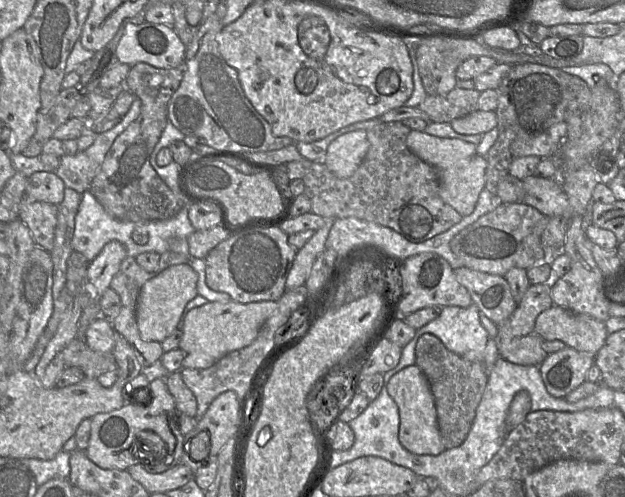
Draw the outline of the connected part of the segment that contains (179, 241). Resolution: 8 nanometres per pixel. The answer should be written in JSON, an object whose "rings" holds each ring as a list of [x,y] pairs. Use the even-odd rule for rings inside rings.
{"rings":[[[85,191],[81,194],[75,216],[71,239],[72,250],[80,252],[88,261],[92,261],[108,242],[116,240],[125,246],[128,256],[136,257],[144,252],[162,254],[166,251],[173,251],[189,260],[192,256],[189,252],[188,238],[196,229],[188,217],[188,207],[182,207],[178,213],[166,220],[119,221],[105,212],[91,191]]]}

